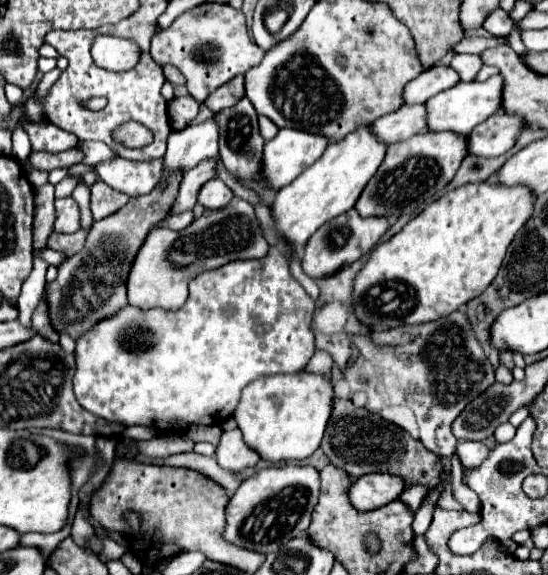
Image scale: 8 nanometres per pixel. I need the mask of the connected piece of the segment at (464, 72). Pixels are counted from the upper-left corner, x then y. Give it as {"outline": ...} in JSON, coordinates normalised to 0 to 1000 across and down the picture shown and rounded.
{"outline":[[[828,96],[825,110],[821,110],[843,141],[865,141],[869,127],[880,117],[880,103],[872,96]]]}

